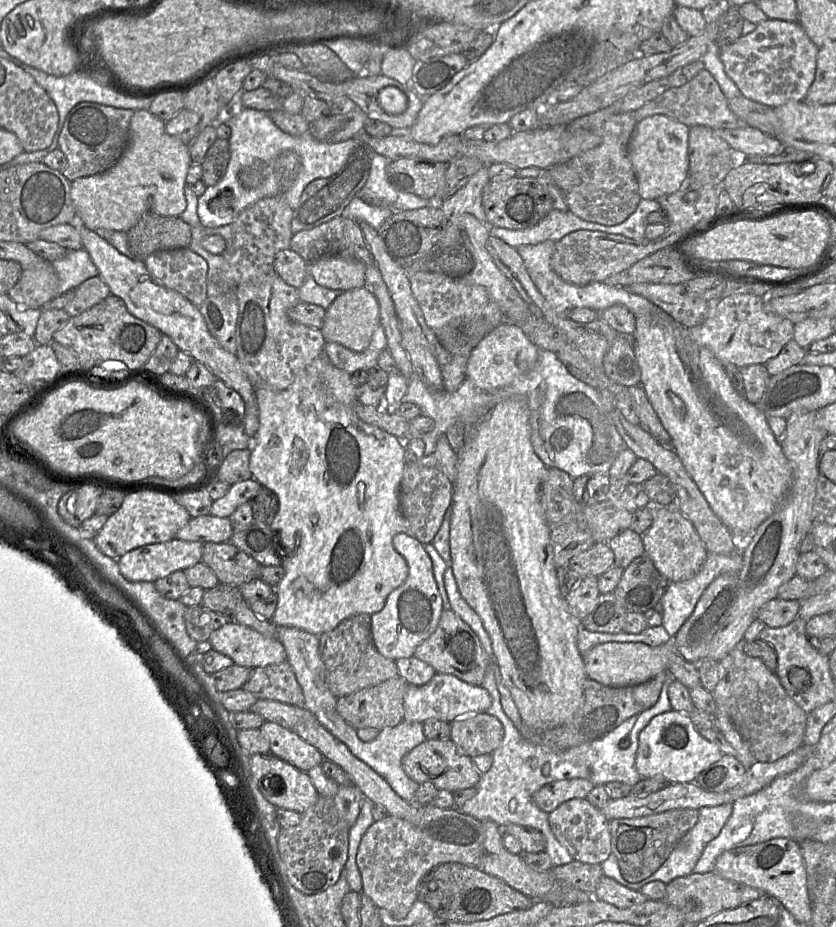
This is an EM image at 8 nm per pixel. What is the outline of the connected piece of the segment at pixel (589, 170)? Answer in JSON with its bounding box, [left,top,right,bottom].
[563,109,641,226]

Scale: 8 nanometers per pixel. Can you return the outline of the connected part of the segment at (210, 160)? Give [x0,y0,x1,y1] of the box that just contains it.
[201,138,230,186]

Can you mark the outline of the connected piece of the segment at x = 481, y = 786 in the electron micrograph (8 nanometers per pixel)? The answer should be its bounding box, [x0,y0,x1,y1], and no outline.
[459,673,673,867]

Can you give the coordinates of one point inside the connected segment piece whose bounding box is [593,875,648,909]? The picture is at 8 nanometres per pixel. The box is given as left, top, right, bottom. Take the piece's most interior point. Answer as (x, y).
(608, 890)

